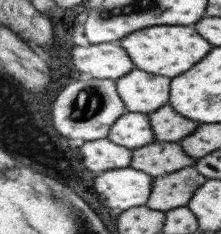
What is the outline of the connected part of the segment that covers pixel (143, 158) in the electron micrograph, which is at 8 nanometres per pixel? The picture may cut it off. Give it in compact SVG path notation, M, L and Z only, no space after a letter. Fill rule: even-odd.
M155 141L145 147L132 150L129 167L145 171L147 175L159 177L163 173L171 173L181 167L187 167L189 163L193 165L195 161L193 159L189 161L189 157L183 155L183 151L177 143L165 143L159 147L159 141Z

